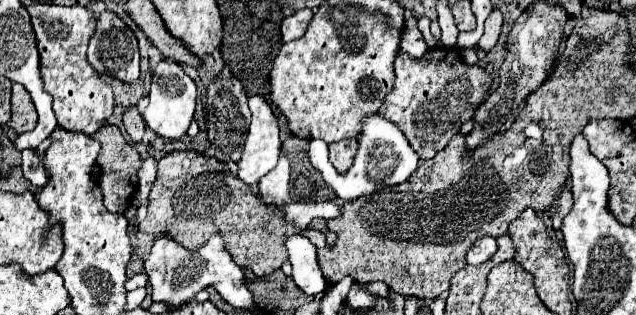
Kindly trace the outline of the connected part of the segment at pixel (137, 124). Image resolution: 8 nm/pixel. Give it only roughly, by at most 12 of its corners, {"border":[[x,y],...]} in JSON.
{"border":[[137,107],[125,111],[123,125],[135,143],[143,139],[145,121]]}

